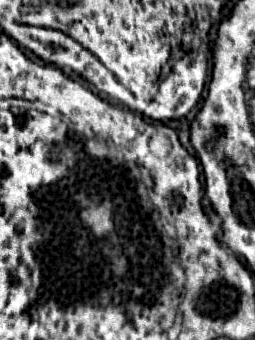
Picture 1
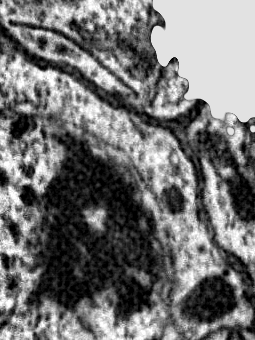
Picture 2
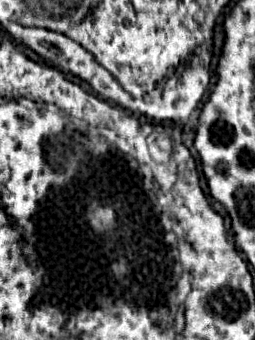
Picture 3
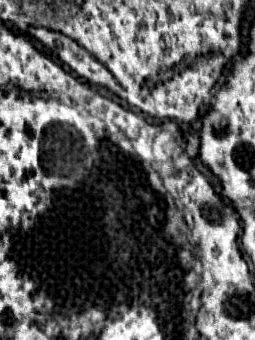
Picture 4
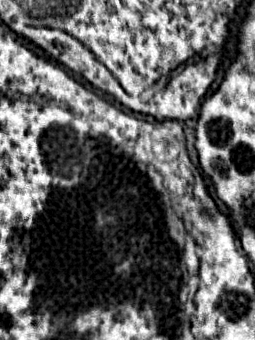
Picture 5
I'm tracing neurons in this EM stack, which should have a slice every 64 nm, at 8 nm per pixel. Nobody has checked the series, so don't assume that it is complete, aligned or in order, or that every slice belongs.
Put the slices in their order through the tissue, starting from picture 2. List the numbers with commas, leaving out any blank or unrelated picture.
2, 1, 3, 5, 4

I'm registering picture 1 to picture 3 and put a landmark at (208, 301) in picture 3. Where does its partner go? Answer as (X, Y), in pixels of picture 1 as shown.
(209, 300)

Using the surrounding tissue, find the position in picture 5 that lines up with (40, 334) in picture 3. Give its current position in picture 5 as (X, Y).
(38, 338)

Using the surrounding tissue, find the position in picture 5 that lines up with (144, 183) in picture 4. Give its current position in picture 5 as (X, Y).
(144, 182)

